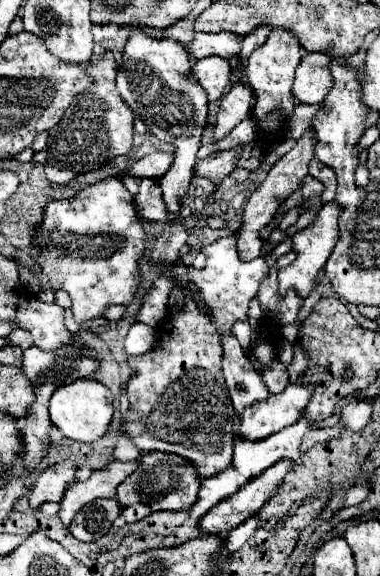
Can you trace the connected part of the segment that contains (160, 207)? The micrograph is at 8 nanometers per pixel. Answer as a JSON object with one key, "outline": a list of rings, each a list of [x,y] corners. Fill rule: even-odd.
{"outline":[[[140,179],[140,193],[136,197],[136,209],[142,219],[166,223],[172,213],[166,209],[158,179]]]}

